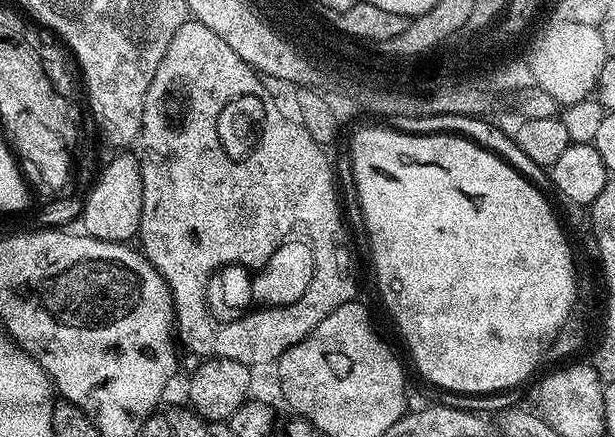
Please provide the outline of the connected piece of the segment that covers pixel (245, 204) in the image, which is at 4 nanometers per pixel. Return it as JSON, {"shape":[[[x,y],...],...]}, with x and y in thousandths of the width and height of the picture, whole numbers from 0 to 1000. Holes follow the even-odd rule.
{"shape":[[[306,48],[288,66],[268,130],[262,130],[262,149],[255,149],[255,167],[249,167],[234,247],[246,249],[268,233],[276,208],[286,208],[304,243],[298,284],[286,286],[278,309],[265,309],[265,259],[252,259],[247,272],[246,265],[234,270],[229,302],[234,346],[226,384],[233,416],[233,503],[223,547],[233,554],[231,581],[252,609],[255,625],[262,625],[278,664],[285,753],[296,792],[299,785],[314,810],[324,812],[325,824],[392,826],[410,844],[420,842],[420,831],[446,833],[455,812],[502,771],[502,762],[509,762],[509,753],[515,753],[541,707],[554,707],[554,698],[579,682],[577,611],[571,604],[574,568],[540,366],[532,366],[532,346],[494,291],[457,268],[450,240],[444,240],[441,201],[421,165],[385,130],[385,121],[379,121],[379,112],[372,112],[346,66],[324,50]],[[402,208],[415,208],[415,217],[428,227],[428,245],[434,245],[434,300],[428,300],[421,346],[415,346],[402,373],[389,373],[389,382],[382,382],[376,364],[363,364],[363,346],[356,346],[356,327],[350,327],[350,263],[356,263],[356,245],[363,245],[376,217],[402,217]],[[481,533],[504,558],[512,590],[507,648],[494,677],[462,703],[423,700],[403,709],[374,735],[350,728],[335,693],[335,652],[343,629],[359,611],[379,606],[423,616],[446,574]]]}

